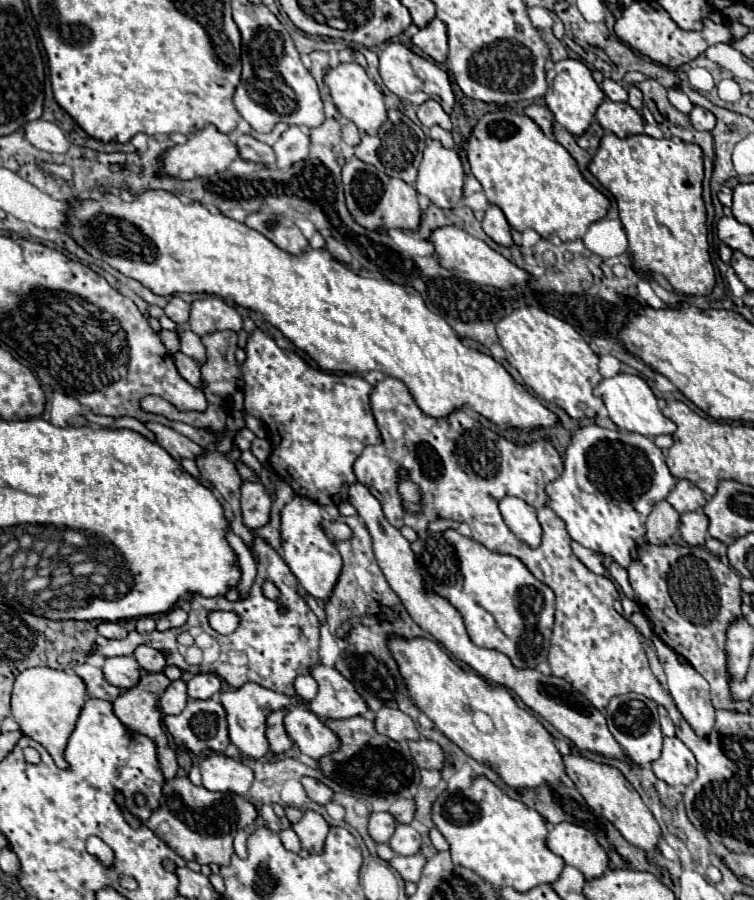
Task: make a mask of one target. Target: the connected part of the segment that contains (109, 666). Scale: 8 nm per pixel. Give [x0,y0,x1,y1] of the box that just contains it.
[104,656,140,688]

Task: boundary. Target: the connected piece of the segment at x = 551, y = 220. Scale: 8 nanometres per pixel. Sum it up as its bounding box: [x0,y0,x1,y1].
[466,110,610,242]

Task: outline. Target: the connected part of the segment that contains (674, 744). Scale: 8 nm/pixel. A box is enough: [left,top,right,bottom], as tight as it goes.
[652,738,696,786]

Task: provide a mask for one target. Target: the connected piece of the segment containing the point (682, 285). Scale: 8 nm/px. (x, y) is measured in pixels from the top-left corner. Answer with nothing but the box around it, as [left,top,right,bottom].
[590,132,716,296]

